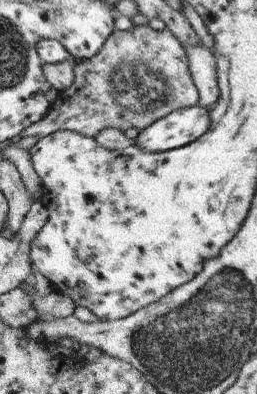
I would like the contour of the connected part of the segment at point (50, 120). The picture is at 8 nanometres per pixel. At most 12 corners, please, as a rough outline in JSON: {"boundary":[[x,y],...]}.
{"boundary":[[166,27],[114,30],[16,140],[141,132],[197,105]]}

